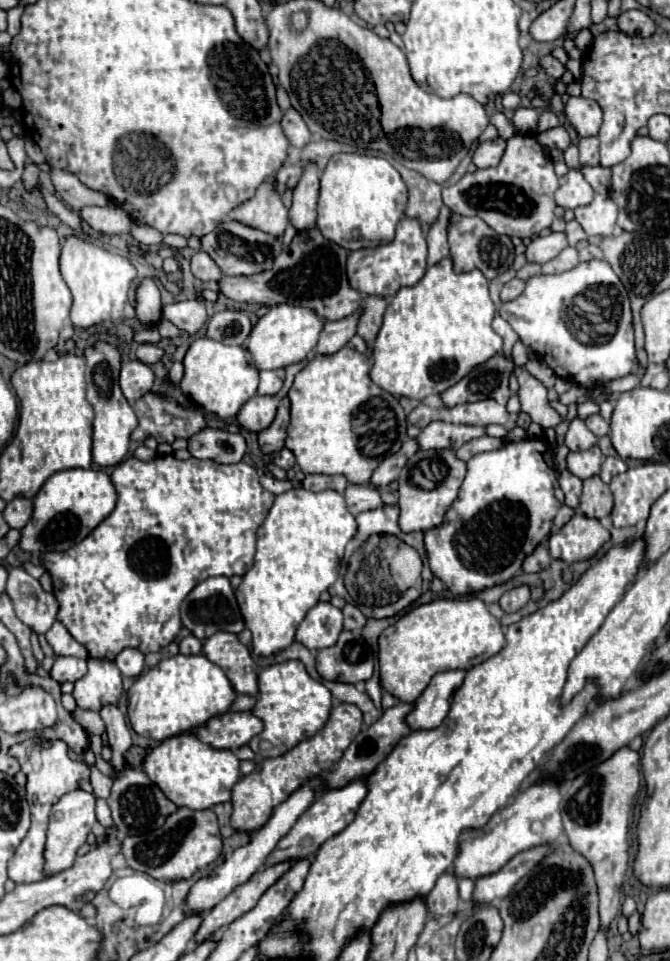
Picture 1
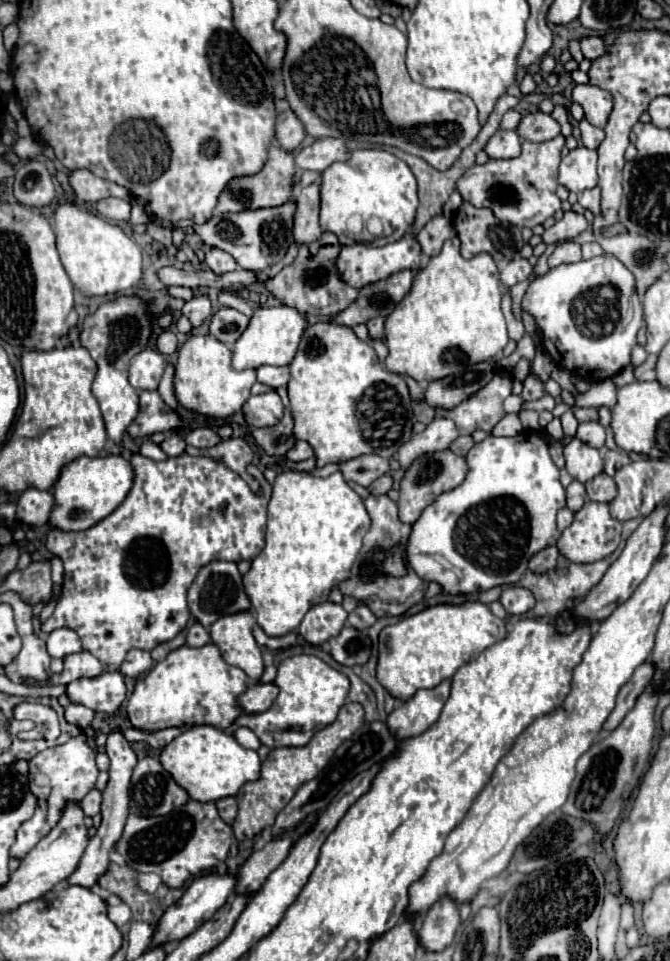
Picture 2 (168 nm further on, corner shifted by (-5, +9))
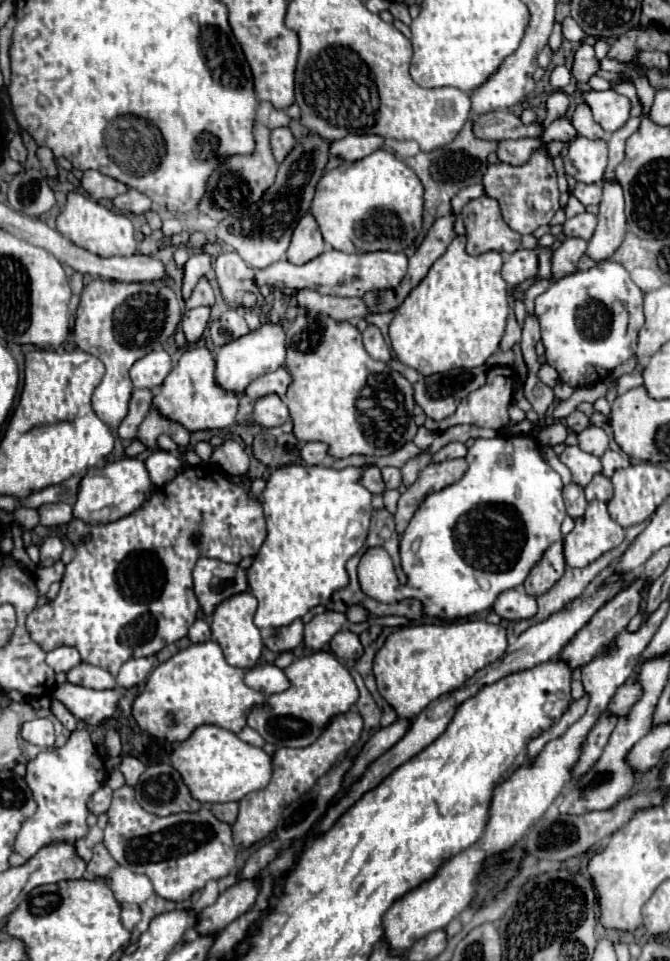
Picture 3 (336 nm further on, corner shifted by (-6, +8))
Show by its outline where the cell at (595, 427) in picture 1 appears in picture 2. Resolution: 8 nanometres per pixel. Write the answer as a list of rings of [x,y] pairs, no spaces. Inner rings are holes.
[[[573,408],[573,412],[575,412],[575,418],[577,418],[579,422],[585,422],[585,420],[597,422],[597,420],[599,420],[597,408]]]

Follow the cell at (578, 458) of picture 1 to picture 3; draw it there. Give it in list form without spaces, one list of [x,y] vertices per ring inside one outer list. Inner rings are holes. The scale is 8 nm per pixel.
[[[566,447],[560,455],[560,461],[570,469],[572,481],[580,487],[586,487],[592,477],[602,471],[600,459],[596,455],[584,453],[580,447]]]

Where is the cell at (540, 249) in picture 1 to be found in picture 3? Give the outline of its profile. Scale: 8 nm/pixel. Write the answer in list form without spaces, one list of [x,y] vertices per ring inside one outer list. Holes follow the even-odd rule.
[[[580,213],[574,215],[572,219],[566,219],[564,223],[564,235],[566,237],[580,237],[580,239],[590,239],[594,229],[598,225],[598,217],[594,213]]]

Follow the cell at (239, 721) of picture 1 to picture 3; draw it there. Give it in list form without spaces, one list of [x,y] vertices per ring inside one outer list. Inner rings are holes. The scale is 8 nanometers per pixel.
[[[262,663],[262,665],[256,665],[254,669],[250,669],[244,677],[246,685],[256,689],[256,691],[262,691],[266,697],[274,695],[274,693],[280,693],[280,691],[286,691],[290,687],[290,681],[284,673],[284,669],[276,667],[274,663]]]

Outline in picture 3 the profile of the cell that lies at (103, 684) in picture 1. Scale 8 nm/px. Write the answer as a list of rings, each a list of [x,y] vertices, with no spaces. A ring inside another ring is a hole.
[[[68,681],[56,685],[52,695],[58,701],[62,701],[78,721],[84,721],[86,725],[98,725],[104,719],[112,717],[118,703],[118,693],[114,689],[96,691],[96,689],[72,685]]]

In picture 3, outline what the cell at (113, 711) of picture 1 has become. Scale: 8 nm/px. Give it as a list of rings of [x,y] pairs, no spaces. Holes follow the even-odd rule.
[[[124,757],[124,761],[118,765],[118,769],[124,773],[126,785],[136,785],[138,777],[144,773],[146,767],[138,759],[134,759],[134,757]]]

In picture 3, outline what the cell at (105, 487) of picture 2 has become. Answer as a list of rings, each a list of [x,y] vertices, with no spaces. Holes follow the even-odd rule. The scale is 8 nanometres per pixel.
[[[122,457],[104,467],[92,467],[82,477],[78,501],[74,505],[74,517],[82,519],[90,525],[118,521],[142,507],[148,489],[150,489],[148,469],[146,469],[144,461],[140,461],[136,457],[132,457],[132,459]]]

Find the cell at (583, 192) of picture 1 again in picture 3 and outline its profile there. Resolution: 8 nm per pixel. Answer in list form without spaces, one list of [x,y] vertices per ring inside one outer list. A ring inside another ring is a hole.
[[[578,137],[568,147],[568,157],[564,159],[566,173],[582,183],[598,183],[604,179],[604,169],[608,163],[608,141],[606,139],[586,139]]]

